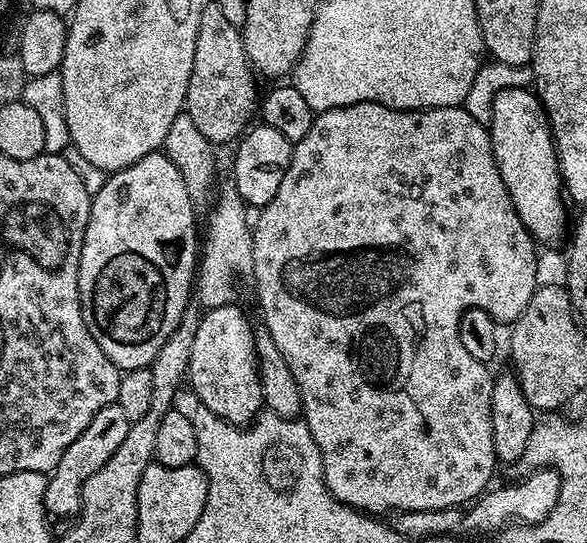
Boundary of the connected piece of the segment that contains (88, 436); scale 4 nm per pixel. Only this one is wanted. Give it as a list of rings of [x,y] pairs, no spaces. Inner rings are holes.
[[[112,403],[99,409],[99,413],[91,417],[91,425],[87,425],[87,429],[83,429],[83,433],[79,433],[79,437],[75,437],[71,445],[67,445],[63,457],[59,457],[59,465],[55,465],[55,469],[48,472],[43,497],[45,516],[54,524],[72,524],[80,515],[81,494],[83,485],[87,485],[87,477],[91,477],[91,473],[99,473],[99,469],[107,465],[111,453],[115,453],[115,449],[119,449],[119,444],[127,438],[129,424],[127,413],[123,413],[117,403]]]

